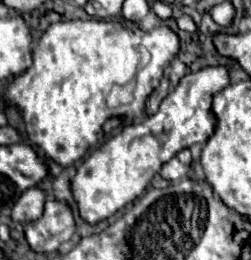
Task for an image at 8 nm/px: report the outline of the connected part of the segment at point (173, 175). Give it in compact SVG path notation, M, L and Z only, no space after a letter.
M180 150L172 160L168 160L162 170L160 170L160 176L166 178L166 180L180 180L184 178L186 174L190 174L190 164L192 164L192 154L190 150Z

